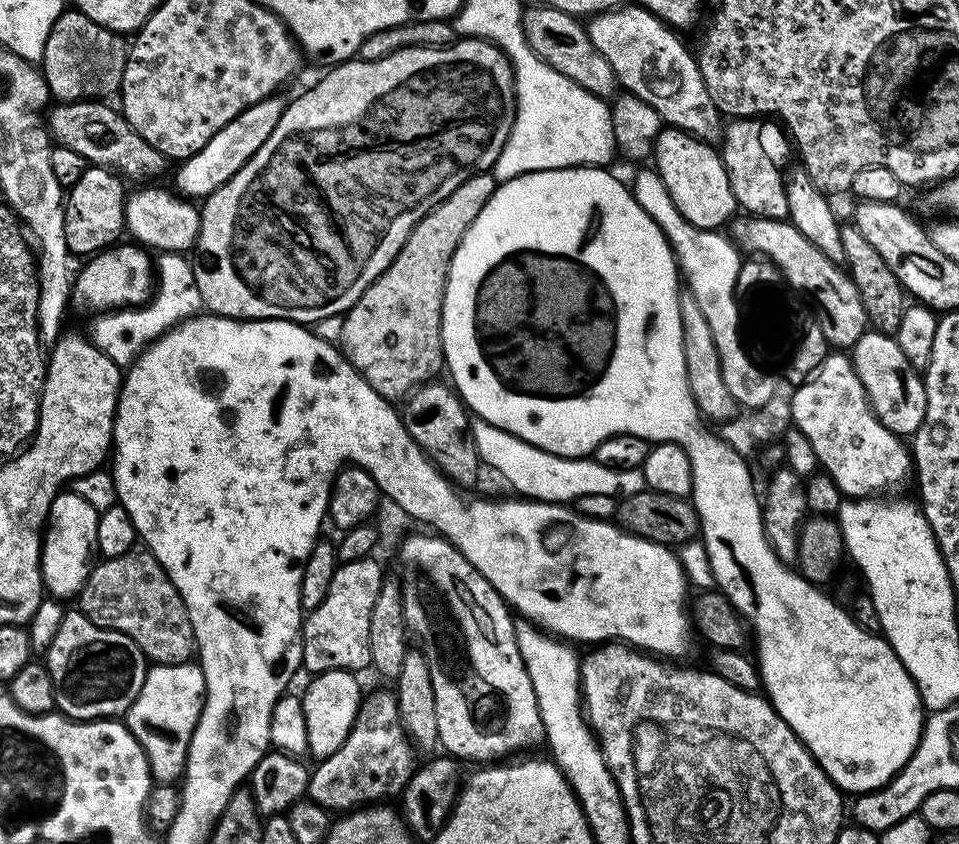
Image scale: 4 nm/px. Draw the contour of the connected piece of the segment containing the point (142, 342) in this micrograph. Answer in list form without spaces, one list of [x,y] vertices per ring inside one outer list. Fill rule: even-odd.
[[[168,254],[158,264],[158,291],[154,299],[142,309],[124,308],[95,317],[96,322],[90,331],[94,345],[104,352],[115,364],[128,366],[139,357],[140,353],[154,340],[160,339],[165,332],[181,323],[185,318],[201,311],[200,291],[196,285],[196,274],[191,263],[183,255]],[[161,272],[161,276],[160,276]],[[160,288],[160,293],[159,292]]]

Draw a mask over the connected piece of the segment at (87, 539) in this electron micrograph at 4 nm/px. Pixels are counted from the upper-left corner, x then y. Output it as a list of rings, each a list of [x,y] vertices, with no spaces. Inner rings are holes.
[[[75,490],[61,491],[54,498],[48,511],[46,527],[42,532],[40,545],[40,575],[44,577],[47,595],[79,597],[86,578],[94,567],[96,535],[100,513],[86,502]]]

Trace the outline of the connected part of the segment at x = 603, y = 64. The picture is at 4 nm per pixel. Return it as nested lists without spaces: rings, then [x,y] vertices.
[[[537,7],[537,12],[529,11],[524,18],[523,39],[542,50],[544,61],[551,68],[559,68],[565,76],[590,90],[601,98],[609,98],[618,92],[618,81],[610,62],[598,54],[598,50],[590,42],[585,25],[569,12],[557,12],[555,8]]]

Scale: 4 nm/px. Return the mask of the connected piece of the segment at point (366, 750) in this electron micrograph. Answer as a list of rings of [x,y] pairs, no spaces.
[[[391,691],[372,692],[369,696],[367,693],[361,699],[360,709],[346,742],[342,742],[342,746],[338,746],[330,758],[319,761],[315,765],[316,769],[311,769],[307,799],[332,814],[347,814],[369,802],[387,801],[384,799],[391,792],[403,792],[414,773],[411,751],[413,749],[400,726],[395,695]]]

